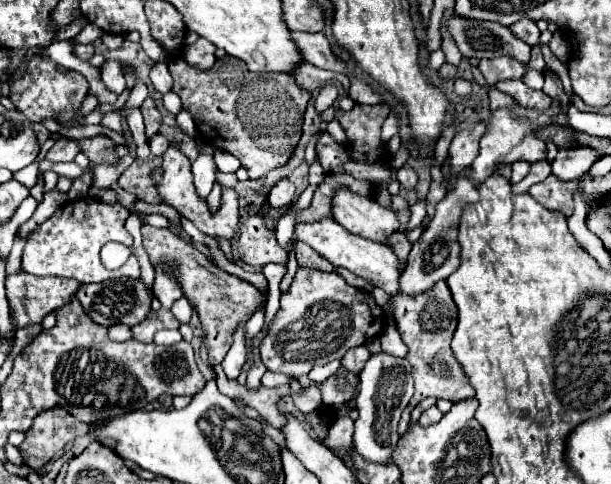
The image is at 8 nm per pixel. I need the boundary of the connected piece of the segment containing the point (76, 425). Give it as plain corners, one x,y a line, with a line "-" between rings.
55,407
35,417
27,439
21,443
23,459
29,467
41,467
51,461
65,445
77,437
87,435
85,423
77,421
69,411

